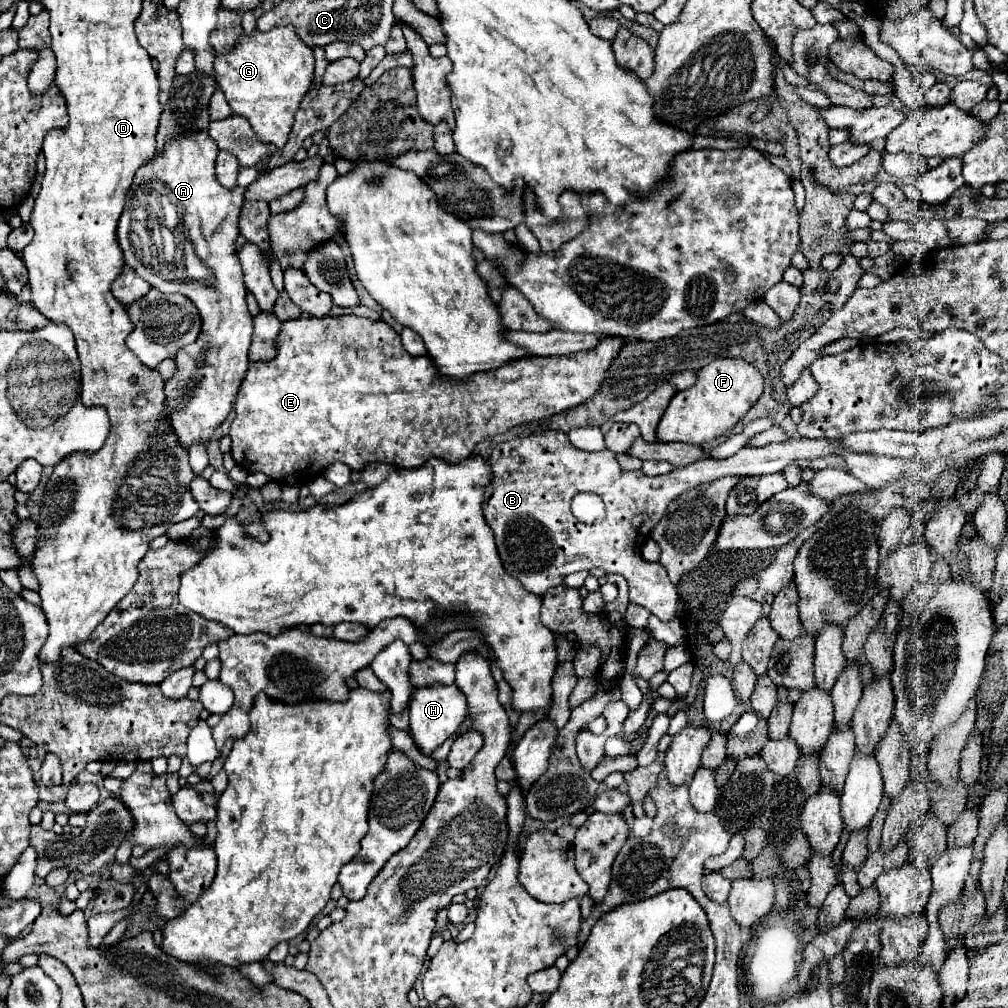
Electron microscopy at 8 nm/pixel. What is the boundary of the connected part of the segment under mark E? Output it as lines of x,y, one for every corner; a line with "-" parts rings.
300,316
298,320
288,320
282,324
282,332
278,338
278,356
270,362
256,362
250,364
248,374
244,378
244,386
240,386
238,398
236,398
236,420
230,426
230,438
232,438
232,458
236,460
236,464
246,470
246,472
264,472
266,476
270,476
274,482
280,484
298,484
302,486
304,482
310,482
310,476
318,476
322,474
330,464
334,462
344,462
346,466
350,466
350,470
362,470
364,466
372,464
372,462
384,462
384,464
394,464
398,468
416,468
422,466
424,462
428,462
430,458
440,458
446,460
450,464
460,464
462,460
466,460
474,448
484,442
486,438
498,436
508,432
510,428
518,426
518,424
526,424
526,422
536,422
542,418
550,418
558,412
564,412
572,406
578,406
582,402
586,402
588,398
592,398
598,390
600,384
604,380
606,370
610,368
612,360
616,358
616,354
620,352
620,348
624,346
622,338
610,336
604,338
594,350
586,350
586,352
576,352
572,356
552,356
552,358
522,358
516,360
512,364
506,364
498,370
492,372
492,378
488,382
470,382
468,378
448,378
442,376
432,360
428,360
428,356
412,356
404,350
400,336
386,324
386,322
374,322
368,318
358,318
358,316
340,316
340,318
304,318

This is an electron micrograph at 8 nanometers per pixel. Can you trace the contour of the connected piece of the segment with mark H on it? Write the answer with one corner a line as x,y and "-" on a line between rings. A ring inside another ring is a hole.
432,684
432,688
418,688
414,690
410,702
412,736
418,742
418,746
424,750
424,754
430,754
460,728
460,724
466,720
466,714
468,714
468,704
464,700
464,694
454,684
452,686

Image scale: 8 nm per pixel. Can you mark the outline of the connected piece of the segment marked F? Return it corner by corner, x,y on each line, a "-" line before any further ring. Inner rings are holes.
714,360
706,368
698,370
698,382
678,392
656,430
660,442
686,442
686,444
706,444
732,430
748,410
758,402
764,388
762,374
744,360

